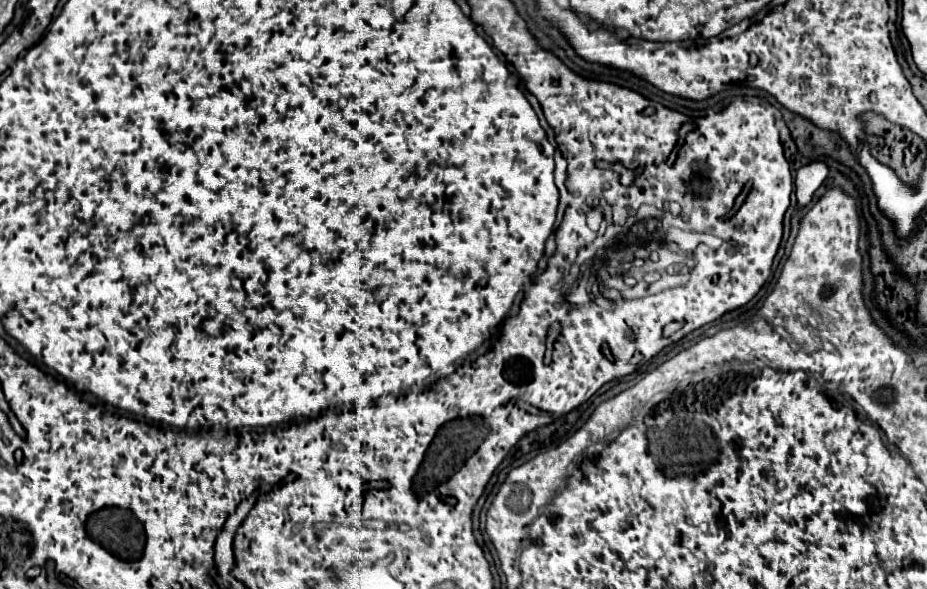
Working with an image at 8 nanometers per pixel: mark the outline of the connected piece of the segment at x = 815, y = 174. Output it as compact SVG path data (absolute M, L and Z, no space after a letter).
M813 161L803 165L797 171L795 177L795 195L797 195L797 209L803 209L811 203L815 191L823 185L823 181L827 179L827 165L823 161Z

